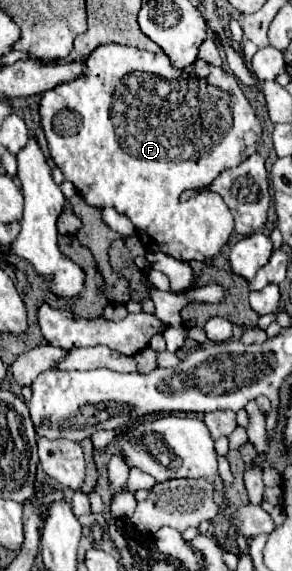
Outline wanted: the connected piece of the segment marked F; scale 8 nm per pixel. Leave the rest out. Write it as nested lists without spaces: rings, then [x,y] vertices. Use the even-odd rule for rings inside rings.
[[[111,42],[97,46],[85,58],[85,68],[79,78],[41,94],[39,118],[49,154],[63,172],[64,179],[75,186],[90,206],[112,207],[125,214],[151,252],[165,252],[185,262],[203,262],[213,258],[229,240],[233,216],[219,194],[205,192],[191,200],[181,200],[181,194],[211,184],[219,172],[241,164],[257,152],[261,124],[233,74],[203,60],[177,70],[163,52],[151,54]],[[127,182],[135,186],[137,198],[133,202],[131,196],[127,202]]]

